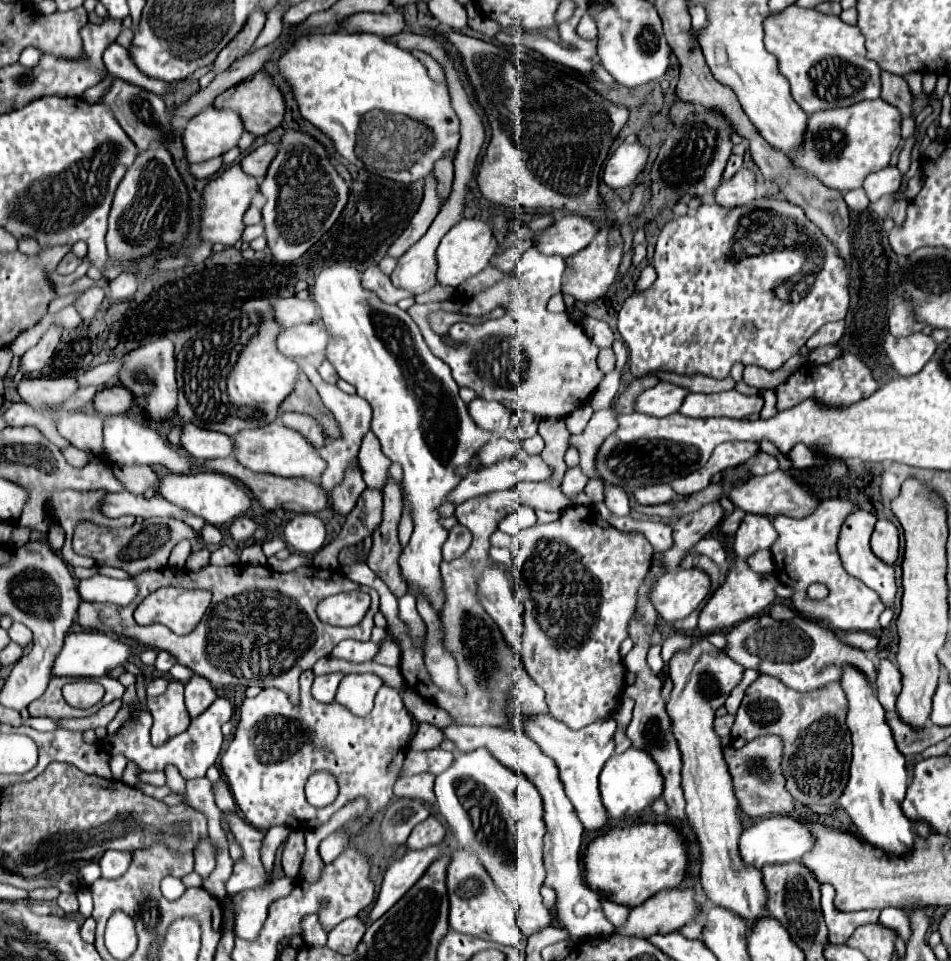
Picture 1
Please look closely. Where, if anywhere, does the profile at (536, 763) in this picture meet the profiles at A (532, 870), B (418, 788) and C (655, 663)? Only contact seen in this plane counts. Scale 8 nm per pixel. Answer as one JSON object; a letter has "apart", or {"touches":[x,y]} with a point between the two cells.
{"A":{"touches":[533,786]},"B":"apart","C":"apart"}

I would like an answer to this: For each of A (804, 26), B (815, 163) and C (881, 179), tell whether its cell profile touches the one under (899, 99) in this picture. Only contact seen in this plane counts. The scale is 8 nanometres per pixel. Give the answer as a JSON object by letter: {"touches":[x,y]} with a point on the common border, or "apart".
{"A":{"touches":[881,84]},"B":{"touches":[893,106]},"C":"apart"}

